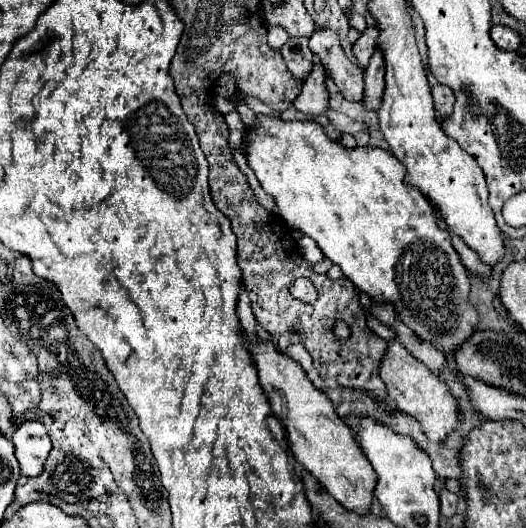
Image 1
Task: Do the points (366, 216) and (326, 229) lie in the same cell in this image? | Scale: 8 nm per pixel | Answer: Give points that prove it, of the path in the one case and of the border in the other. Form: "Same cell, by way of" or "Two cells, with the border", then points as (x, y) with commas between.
Same cell, by way of (349, 237)

